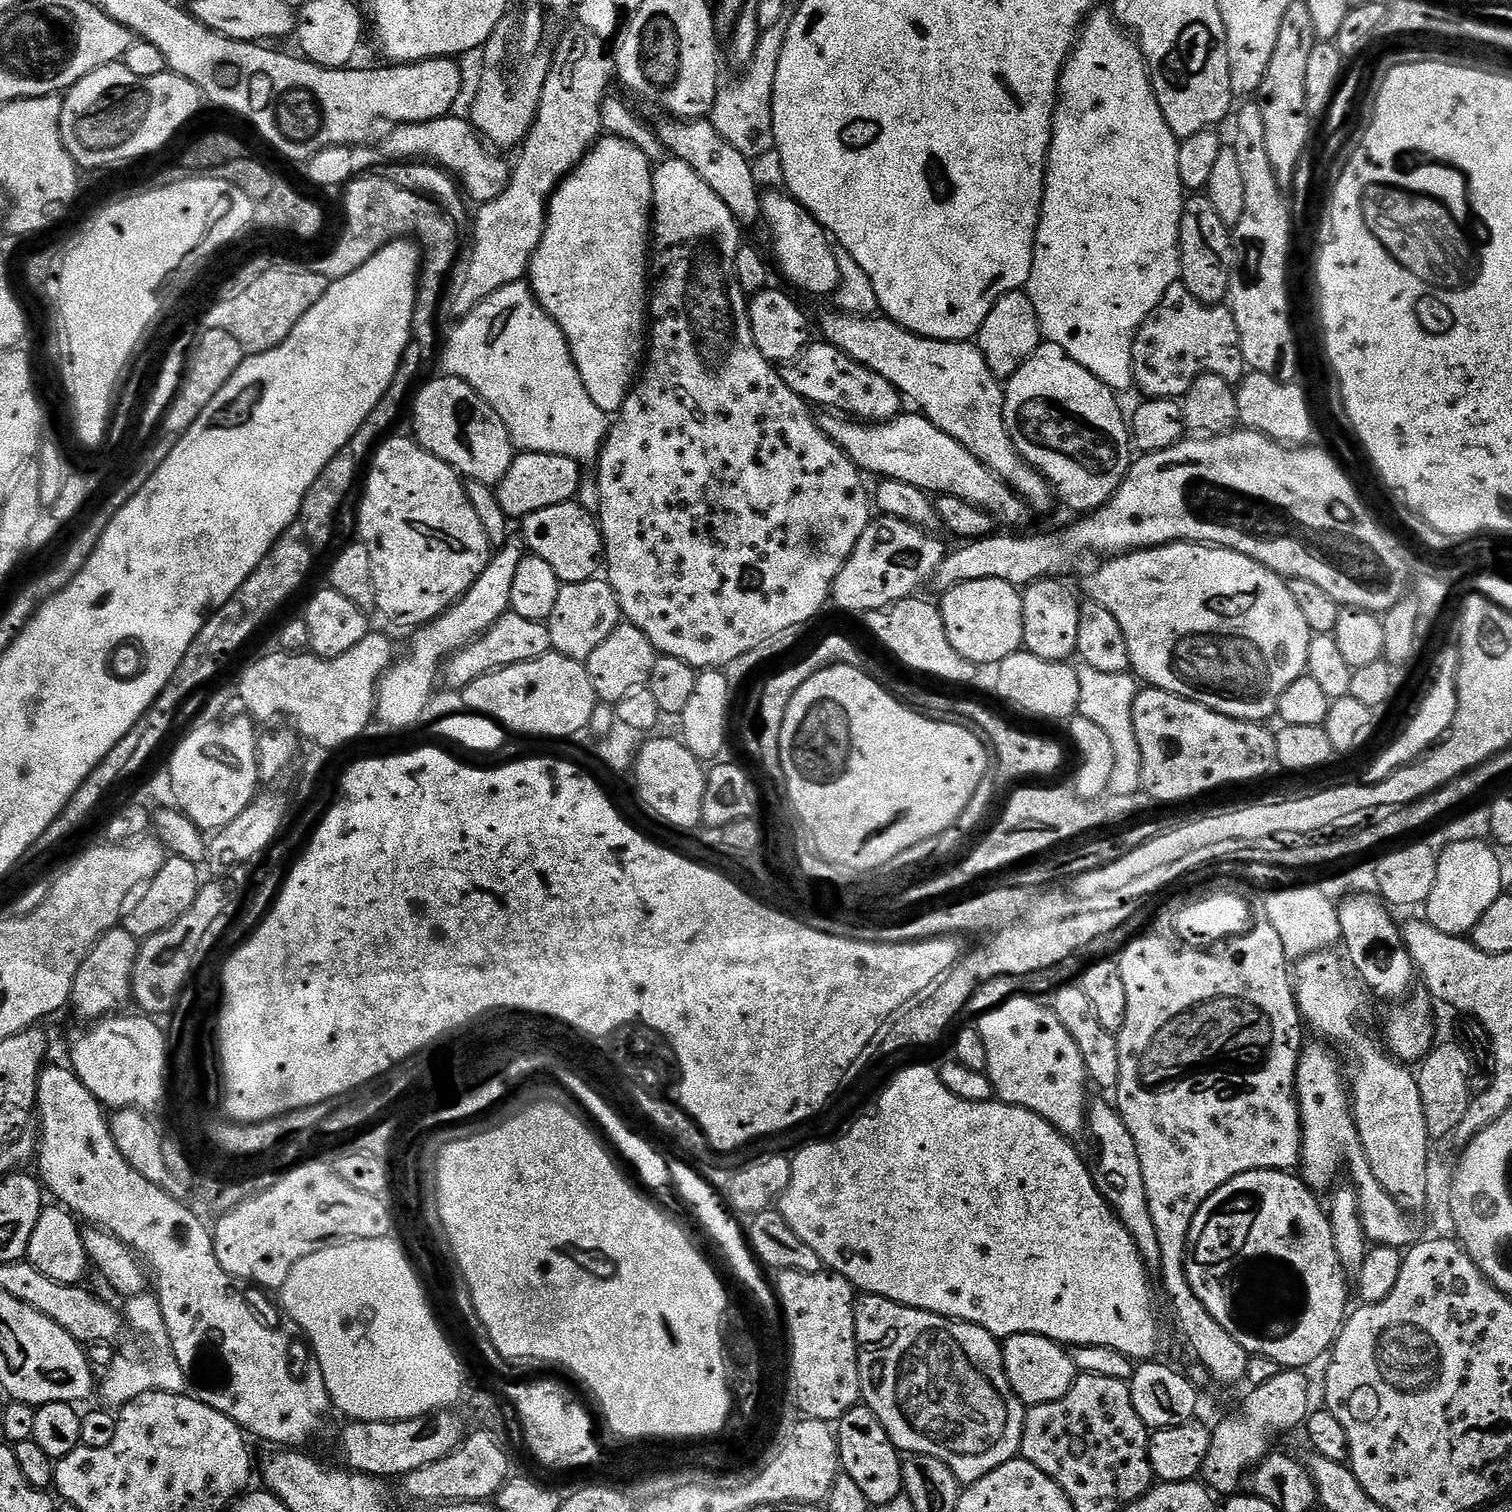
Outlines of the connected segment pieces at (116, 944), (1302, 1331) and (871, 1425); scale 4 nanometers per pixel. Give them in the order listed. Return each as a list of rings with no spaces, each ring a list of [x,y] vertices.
[[[122,926],[104,933],[98,943],[92,947],[92,953],[80,963],[78,974],[72,987],[71,1007],[84,1022],[95,1022],[119,1013],[132,1000],[132,971],[136,965],[138,941]]]
[[[1254,1170],[1246,1174],[1238,1174],[1226,1182],[1194,1214],[1194,1222],[1190,1226],[1188,1235],[1188,1257],[1184,1265],[1186,1266],[1186,1278],[1198,1294],[1198,1302],[1210,1310],[1210,1318],[1215,1318],[1222,1327],[1240,1343],[1244,1349],[1252,1356],[1265,1356],[1273,1359],[1280,1364],[1284,1370],[1304,1370],[1307,1364],[1312,1364],[1320,1355],[1327,1353],[1336,1342],[1336,1337],[1340,1335],[1340,1329],[1343,1328],[1346,1317],[1349,1315],[1348,1292],[1350,1296],[1350,1280],[1345,1276],[1344,1268],[1338,1262],[1338,1250],[1334,1250],[1334,1234],[1328,1221],[1328,1214],[1323,1203],[1316,1201],[1317,1193],[1304,1183],[1299,1175],[1291,1171],[1275,1172],[1274,1170]]]
[[[857,1406],[835,1421],[836,1444],[840,1448],[843,1475],[854,1480],[870,1506],[885,1504],[904,1491],[901,1453],[888,1440],[886,1430],[869,1408]]]

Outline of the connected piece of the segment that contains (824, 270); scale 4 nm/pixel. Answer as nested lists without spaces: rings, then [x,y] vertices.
[[[765,191],[760,201],[760,220],[768,227],[772,239],[775,271],[777,268],[798,291],[808,296],[831,297],[842,279],[838,274],[837,249],[822,225],[798,201],[780,192]]]

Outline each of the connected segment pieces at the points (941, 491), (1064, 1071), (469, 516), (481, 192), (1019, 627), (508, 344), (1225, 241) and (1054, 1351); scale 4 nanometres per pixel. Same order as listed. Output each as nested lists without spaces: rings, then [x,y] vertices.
[[[905,411],[893,420],[883,422],[861,422],[843,414],[824,414],[824,417],[822,415],[819,417],[818,423],[820,429],[856,463],[856,467],[860,469],[861,473],[867,474],[869,477],[872,475],[876,476],[875,478],[904,482],[927,494],[964,499],[976,508],[991,514],[997,521],[1005,520],[1008,524],[1027,522],[1028,515],[1030,515],[1028,505],[1017,496],[1014,489],[1002,477],[991,472],[982,462],[978,462],[978,458],[974,458],[974,454],[970,454],[970,450],[966,450],[966,446],[962,446],[962,442],[954,442],[954,438],[950,438],[950,434],[942,434],[942,430],[938,430],[938,426],[934,426],[934,422],[927,420],[919,411],[911,411]]]
[[[1015,996],[1013,1000],[1008,1000],[1004,1004],[999,1004],[994,1010],[984,1013],[978,1020],[978,1031],[982,1038],[982,1046],[986,1046],[986,1062],[988,1063],[987,1074],[992,1083],[992,1090],[995,1099],[1001,1104],[1016,1104],[1020,1108],[1030,1110],[1034,1114],[1038,1114],[1042,1118],[1046,1118],[1046,1122],[1050,1122],[1050,1126],[1054,1126],[1062,1133],[1063,1136],[1076,1138],[1079,1132],[1083,1133],[1086,1128],[1086,1099],[1084,1100],[1084,1084],[1089,1083],[1088,1071],[1082,1062],[1082,1050],[1078,1050],[1078,1046],[1074,1042],[1074,1038],[1070,1038],[1070,1034],[1066,1034],[1066,1026],[1062,1026],[1062,1022],[1058,1022],[1058,1018],[1052,1013],[1051,1007],[1044,1008],[1039,999],[1030,996]]]
[[[404,436],[385,439],[375,449],[371,464],[364,497],[360,500],[359,539],[370,554],[375,611],[400,628],[415,630],[437,620],[474,586],[482,570],[486,570],[494,549],[486,538],[486,530],[482,530],[478,510],[474,510],[466,494],[460,473],[442,462],[442,458],[427,452],[415,439],[407,440]]]
[[[449,114],[425,124],[402,124],[393,127],[391,131],[392,133],[384,140],[384,152],[388,158],[396,162],[411,162],[417,158],[423,158],[434,165],[439,165],[445,172],[455,177],[459,187],[466,193],[467,199],[469,201],[472,199],[476,206],[491,205],[492,200],[498,198],[498,194],[502,194],[502,190],[506,190],[510,179],[509,165],[504,165],[498,157],[491,156],[487,152],[489,149],[486,147],[485,141],[467,119],[459,120],[456,114]]]
[[[981,578],[978,582],[962,582],[939,597],[938,607],[946,626],[950,646],[971,664],[998,666],[1010,654],[1024,648],[1022,592],[1010,582],[998,578]]]
[[[527,283],[511,284],[490,294],[490,298],[483,300],[455,327],[448,341],[444,340],[442,344],[443,371],[465,380],[492,407],[494,414],[502,418],[513,445],[520,452],[558,454],[581,462],[595,461],[599,457],[600,449],[608,439],[609,413],[598,410],[590,394],[586,394],[582,374],[578,374],[578,366],[574,366],[570,346],[558,322],[546,314]]]
[[[1192,194],[1185,199],[1180,223],[1180,280],[1198,298],[1209,306],[1220,306],[1227,301],[1232,277],[1232,264],[1236,261],[1232,249],[1232,233],[1218,218],[1207,195]]]
[[[1014,1334],[1002,1340],[1004,1355],[1004,1374],[1008,1379],[1007,1387],[1025,1406],[1035,1406],[1046,1402],[1058,1402],[1070,1390],[1078,1375],[1071,1351],[1065,1345],[1039,1336],[1038,1334]]]

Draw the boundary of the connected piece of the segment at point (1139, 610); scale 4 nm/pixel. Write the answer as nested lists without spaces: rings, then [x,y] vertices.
[[[1181,542],[1163,544],[1161,548],[1140,548],[1136,552],[1125,552],[1123,556],[1112,556],[1103,562],[1105,564],[1098,565],[1084,580],[1084,588],[1088,591],[1087,599],[1098,606],[1106,606],[1106,610],[1110,610],[1114,618],[1118,618],[1118,626],[1122,626],[1122,634],[1126,634],[1126,646],[1130,646],[1131,671],[1145,685],[1161,688],[1170,694],[1178,694],[1182,698],[1206,706],[1212,712],[1226,714],[1230,718],[1264,722],[1267,721],[1267,716],[1270,718],[1276,716],[1278,698],[1282,698],[1282,690],[1286,690],[1290,682],[1307,673],[1306,654],[1310,654],[1310,642],[1314,633],[1310,630],[1310,626],[1306,626],[1306,617],[1302,615],[1302,610],[1298,610],[1294,594],[1290,594],[1288,580],[1279,576],[1277,572],[1271,572],[1254,558],[1211,544]]]

